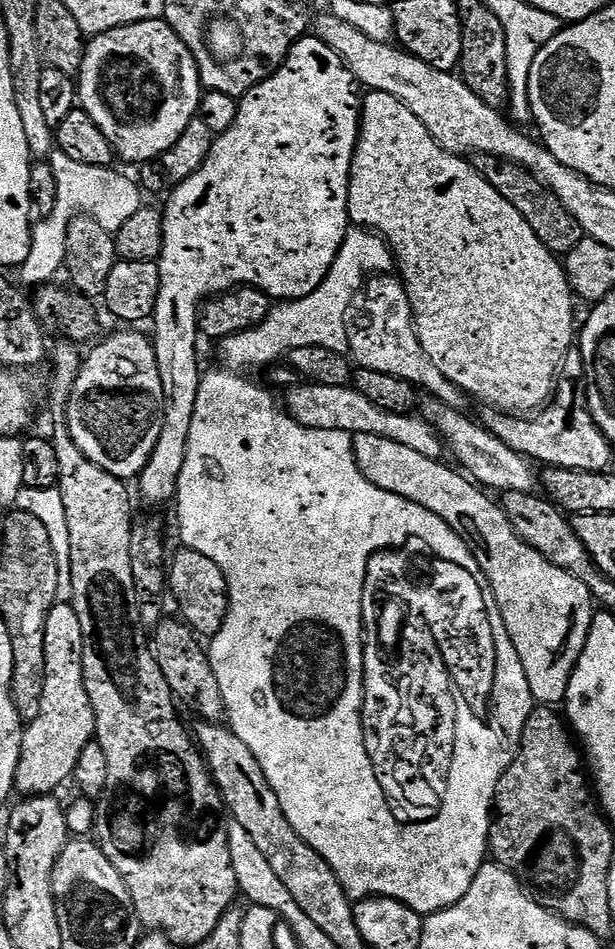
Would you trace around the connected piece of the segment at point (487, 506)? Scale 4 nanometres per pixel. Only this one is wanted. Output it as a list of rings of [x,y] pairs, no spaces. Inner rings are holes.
[[[355,434],[354,454],[358,470],[366,478],[370,478],[374,486],[382,486],[383,491],[390,490],[398,494],[400,500],[426,506],[431,515],[438,514],[442,524],[450,525],[468,543],[483,579],[492,587],[498,610],[502,614],[502,622],[506,622],[506,634],[510,634],[510,642],[514,642],[514,650],[518,650],[518,658],[522,658],[522,670],[526,670],[526,682],[530,682],[533,701],[540,706],[563,705],[572,671],[576,669],[592,625],[594,601],[588,587],[578,578],[574,578],[574,574],[554,566],[554,562],[531,548],[516,533],[514,526],[506,518],[503,507],[497,501],[495,504],[488,497],[491,495],[481,485],[469,479],[463,471],[455,467],[447,468],[440,460],[426,458],[426,454],[410,450],[410,446],[402,446],[402,442],[390,442],[390,438],[382,438],[378,434]]]

